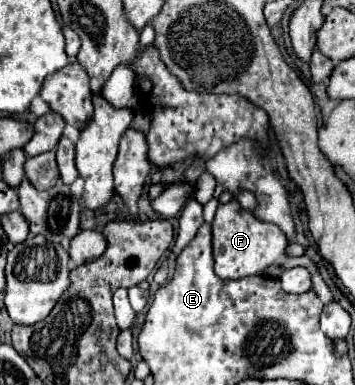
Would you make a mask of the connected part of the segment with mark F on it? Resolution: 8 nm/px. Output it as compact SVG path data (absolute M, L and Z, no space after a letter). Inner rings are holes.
M235 199L219 205L215 219L211 223L213 227L213 259L215 259L215 273L221 279L243 279L249 275L263 275L267 265L283 265L285 269L291 267L307 267L311 271L312 276L312 290L321 297L321 301L325 305L329 305L333 301L333 293L327 287L323 277L317 275L315 265L311 263L311 259L307 255L291 259L285 255L285 247L287 247L287 239L283 235L283 231L277 225L271 225L267 221L259 221L257 217L253 217L251 211L245 211Z

